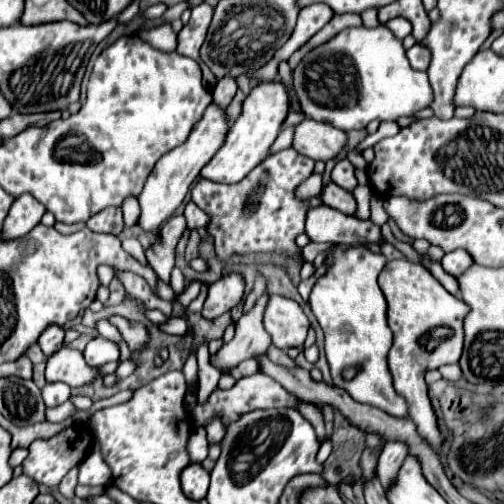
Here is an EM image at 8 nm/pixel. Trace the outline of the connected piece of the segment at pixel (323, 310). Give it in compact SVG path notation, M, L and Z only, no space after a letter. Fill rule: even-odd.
M336 246L328 256L330 268L318 278L310 294L310 308L318 318L326 336L326 358L332 374L332 382L346 390L356 402L372 404L390 416L406 418L408 406L392 386L392 376L386 364L386 354L392 346L392 332L386 324L386 300L376 282L386 258L372 254L366 248L340 248ZM360 364L362 370L352 380L342 378L346 366Z

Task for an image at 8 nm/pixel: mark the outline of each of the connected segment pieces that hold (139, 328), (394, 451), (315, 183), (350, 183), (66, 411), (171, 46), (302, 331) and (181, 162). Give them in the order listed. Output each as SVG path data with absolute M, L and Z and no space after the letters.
M112 316L110 322L120 330L120 333L128 348L132 352L142 352L146 346L148 346L148 330L146 326L141 323L131 324L126 318L122 316Z
M388 442L384 446L384 450L382 450L380 458L378 458L378 480L382 482L384 490L392 482L396 482L396 474L400 470L406 454L408 454L408 448L402 442Z
M313 173L308 179L302 182L297 190L296 196L301 199L309 199L321 192L323 186L323 176L322 173L315 174Z
M344 158L340 160L334 170L332 170L332 182L340 184L344 190L354 190L356 188L356 176L354 176L354 166Z
M64 402L62 406L56 406L56 408L46 408L46 420L48 422L62 422L66 420L70 414L74 414L74 406L72 402Z
M162 24L158 28L138 32L138 36L142 36L144 42L148 42L152 48L156 48L160 52L168 54L168 52L176 50L176 38L178 38L178 34L172 30L170 24Z
M276 294L270 296L264 312L264 328L272 336L272 344L276 348L302 348L308 326L310 322L298 302Z
M212 102L210 108L200 118L200 122L196 122L196 128L190 130L186 142L180 144L178 148L174 148L172 152L164 154L158 160L158 164L154 166L152 174L146 180L146 186L144 186L142 194L138 196L140 208L142 208L140 222L138 222L140 228L154 230L156 232L158 226L172 216L172 212L182 204L184 196L188 194L188 188L192 186L192 182L196 180L196 176L200 174L200 170L208 164L208 160L212 160L212 156L216 154L216 150L220 150L220 144L224 144L224 138L226 138L228 128L230 128L230 124L228 124L226 112L220 110Z

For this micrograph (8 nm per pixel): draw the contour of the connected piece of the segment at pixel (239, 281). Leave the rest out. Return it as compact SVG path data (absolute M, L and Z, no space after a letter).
M232 272L228 276L222 276L214 284L210 284L202 316L208 318L208 320L218 318L220 314L232 310L242 300L242 296L244 296L244 278L242 278L242 274Z

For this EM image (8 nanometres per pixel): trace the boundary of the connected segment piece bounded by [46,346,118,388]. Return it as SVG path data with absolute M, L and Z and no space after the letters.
M64 346L54 356L48 358L46 364L46 382L64 382L70 388L80 388L92 384L98 376L106 376L116 372L118 362L110 362L98 368L86 364L82 352Z

